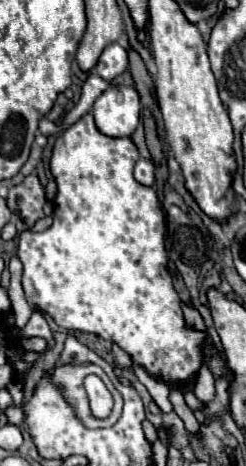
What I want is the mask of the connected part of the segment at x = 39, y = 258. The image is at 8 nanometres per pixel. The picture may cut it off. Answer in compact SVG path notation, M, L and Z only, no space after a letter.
M92 113L80 117L54 143L50 169L58 185L54 223L42 233L24 231L18 237L18 257L24 265L22 287L32 309L48 313L68 331L94 333L126 351L148 375L164 383L194 383L202 367L208 333L190 327L180 309L172 277L164 269L164 211L152 187L136 183L132 171L138 151L128 137L108 137L98 131Z

